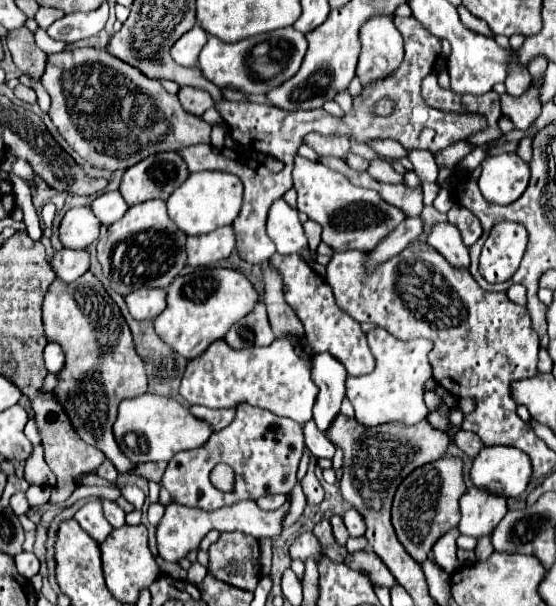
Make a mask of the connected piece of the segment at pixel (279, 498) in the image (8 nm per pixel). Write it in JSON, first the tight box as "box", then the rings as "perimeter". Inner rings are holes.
{"box":[258,495,286,511],"perimeter":[[[270,495],[270,497],[260,497],[258,501],[258,507],[264,509],[264,511],[274,511],[278,507],[282,507],[286,503],[286,495]]]}

